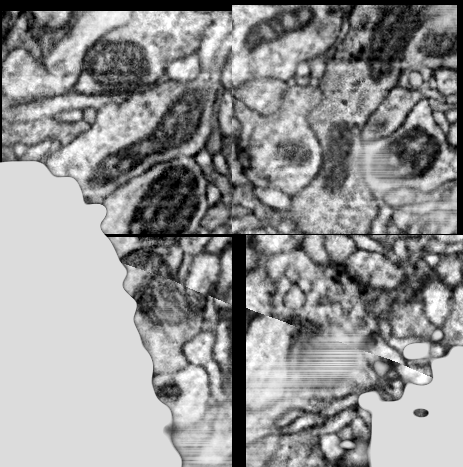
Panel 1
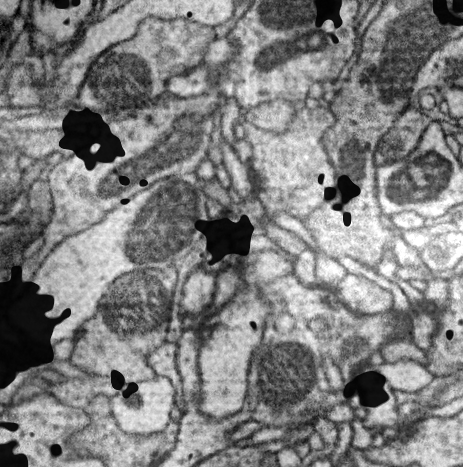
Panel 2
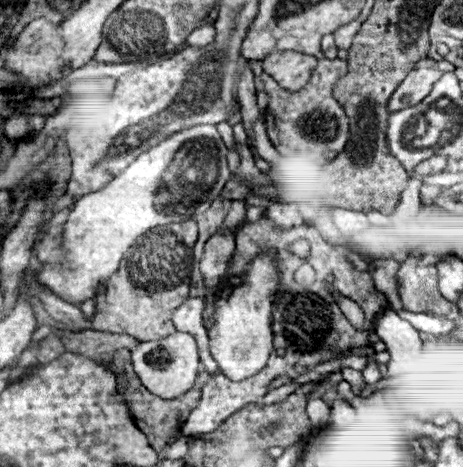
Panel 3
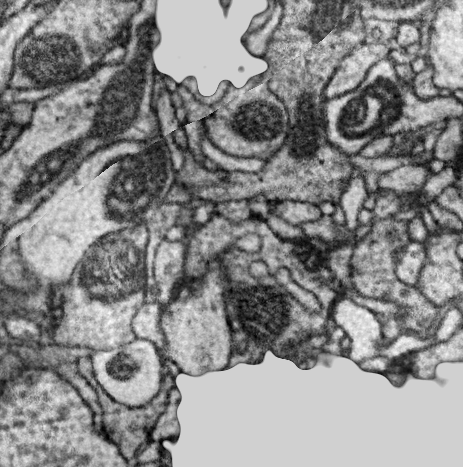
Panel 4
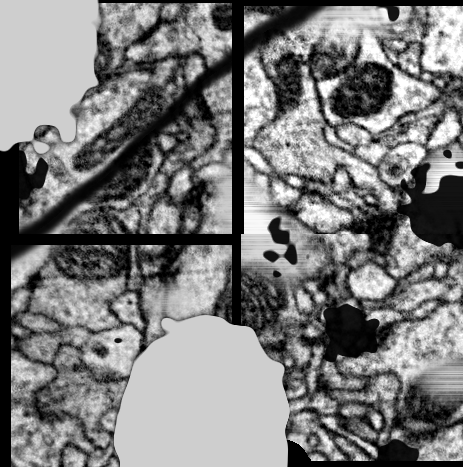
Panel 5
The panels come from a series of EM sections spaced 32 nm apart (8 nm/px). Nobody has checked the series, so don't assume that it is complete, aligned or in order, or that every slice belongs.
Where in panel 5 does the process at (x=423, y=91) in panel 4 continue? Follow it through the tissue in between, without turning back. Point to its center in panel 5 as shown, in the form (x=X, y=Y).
(x=409, y=61)

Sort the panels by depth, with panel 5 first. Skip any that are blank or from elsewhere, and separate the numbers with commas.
5, 2, 1, 3, 4

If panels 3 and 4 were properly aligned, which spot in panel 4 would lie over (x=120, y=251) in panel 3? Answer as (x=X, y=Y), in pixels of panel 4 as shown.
(x=73, y=262)

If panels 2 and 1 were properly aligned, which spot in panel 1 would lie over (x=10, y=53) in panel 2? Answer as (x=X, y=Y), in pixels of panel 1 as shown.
(x=6, y=40)

